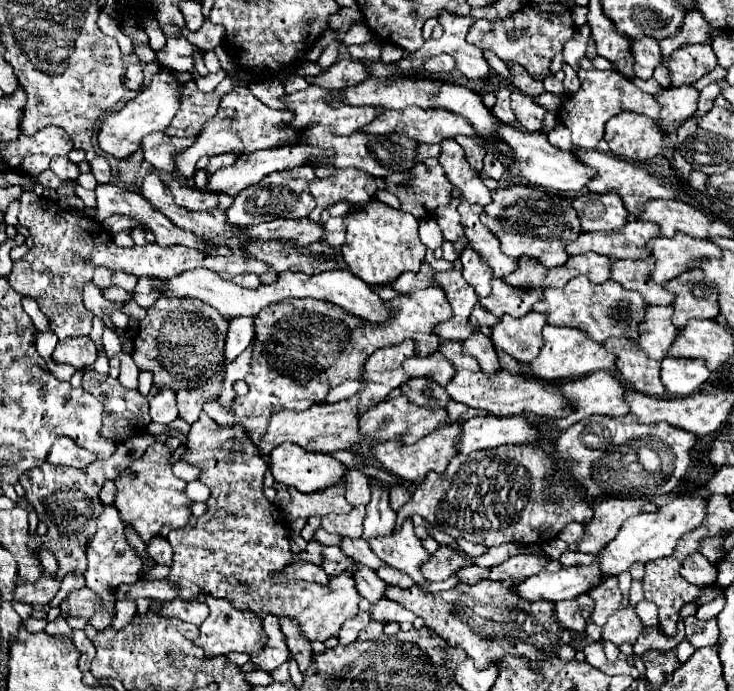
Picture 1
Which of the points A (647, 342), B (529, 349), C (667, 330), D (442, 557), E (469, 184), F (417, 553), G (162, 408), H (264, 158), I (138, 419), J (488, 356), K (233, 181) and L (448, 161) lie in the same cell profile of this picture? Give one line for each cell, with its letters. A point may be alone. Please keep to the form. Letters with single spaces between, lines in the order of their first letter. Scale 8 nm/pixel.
A C
B
D
E L
F
G
H K
I
J

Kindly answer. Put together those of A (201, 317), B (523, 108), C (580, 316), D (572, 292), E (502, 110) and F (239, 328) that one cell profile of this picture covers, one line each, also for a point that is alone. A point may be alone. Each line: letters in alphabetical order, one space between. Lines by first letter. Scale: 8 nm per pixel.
A
B
C D
E
F

